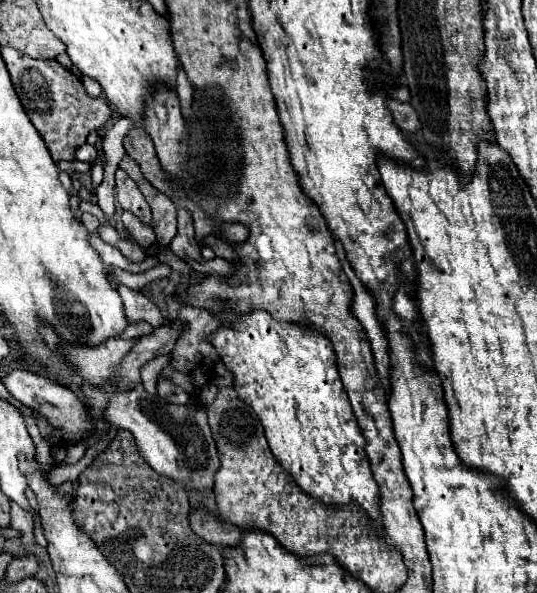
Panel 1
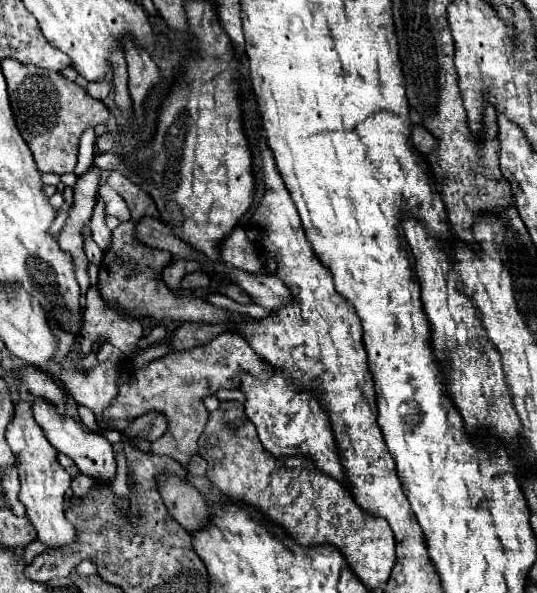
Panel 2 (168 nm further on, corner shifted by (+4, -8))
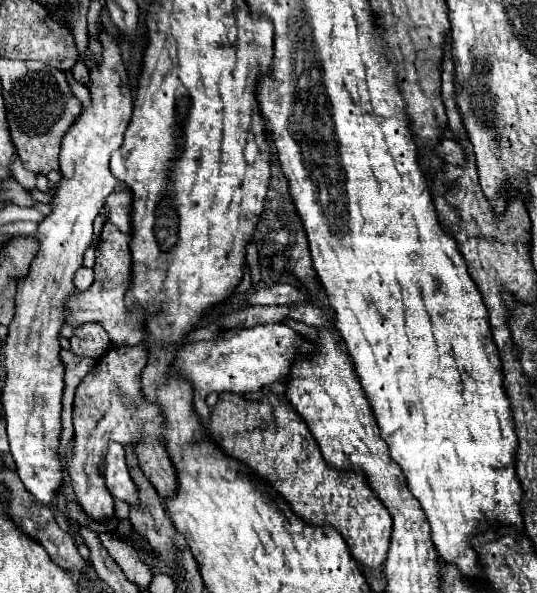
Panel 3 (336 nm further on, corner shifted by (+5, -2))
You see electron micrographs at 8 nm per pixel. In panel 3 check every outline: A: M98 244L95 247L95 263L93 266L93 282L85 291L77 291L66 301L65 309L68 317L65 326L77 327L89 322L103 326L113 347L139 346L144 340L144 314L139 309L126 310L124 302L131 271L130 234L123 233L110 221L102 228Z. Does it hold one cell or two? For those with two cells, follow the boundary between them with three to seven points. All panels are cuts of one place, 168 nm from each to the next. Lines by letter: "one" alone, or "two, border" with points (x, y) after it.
A: one

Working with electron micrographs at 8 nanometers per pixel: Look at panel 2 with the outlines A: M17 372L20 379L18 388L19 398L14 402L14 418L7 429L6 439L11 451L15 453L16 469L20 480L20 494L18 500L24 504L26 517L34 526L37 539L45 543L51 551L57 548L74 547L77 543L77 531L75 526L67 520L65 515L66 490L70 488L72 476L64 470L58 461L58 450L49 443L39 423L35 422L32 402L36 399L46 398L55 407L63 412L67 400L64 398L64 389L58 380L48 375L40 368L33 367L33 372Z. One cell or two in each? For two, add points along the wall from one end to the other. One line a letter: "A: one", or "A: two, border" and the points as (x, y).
A: one

